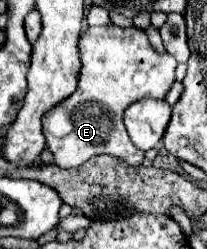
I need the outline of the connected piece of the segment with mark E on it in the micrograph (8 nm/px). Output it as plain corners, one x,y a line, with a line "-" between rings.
108,24
88,28
78,48
82,60
78,88
72,96
48,110
42,120
46,144
54,154
54,162
60,168
78,168
92,156
110,154
132,166
142,164
144,152
132,144
122,124
122,114
140,98
164,98
176,80
174,70
178,62
170,54
160,56
154,52
144,30
134,26
118,28

